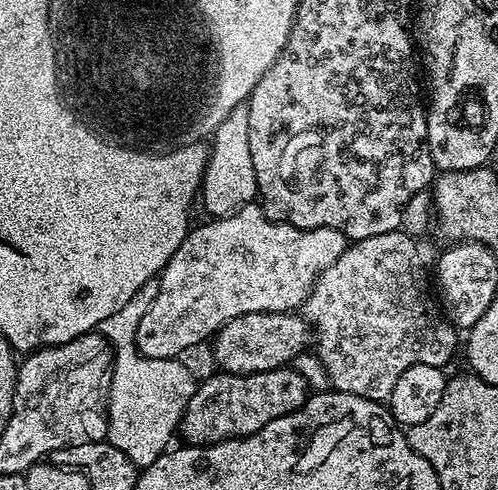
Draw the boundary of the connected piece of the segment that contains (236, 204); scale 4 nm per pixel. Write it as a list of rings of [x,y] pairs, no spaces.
[[[244,101],[228,114],[228,118],[224,118],[224,122],[214,132],[200,189],[200,202],[202,200],[209,217],[229,216],[257,199],[258,183],[255,166],[252,163],[248,130],[248,102]]]

